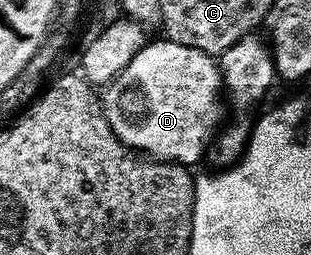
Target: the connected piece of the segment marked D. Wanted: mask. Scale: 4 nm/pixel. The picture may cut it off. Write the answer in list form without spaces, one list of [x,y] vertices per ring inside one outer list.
[[[159,37],[155,43],[147,42],[134,55],[123,71],[103,88],[100,97],[106,108],[106,120],[118,139],[127,147],[160,159],[163,163],[194,165],[197,159],[203,158],[208,141],[213,140],[223,122],[223,91],[222,76],[215,56]]]

